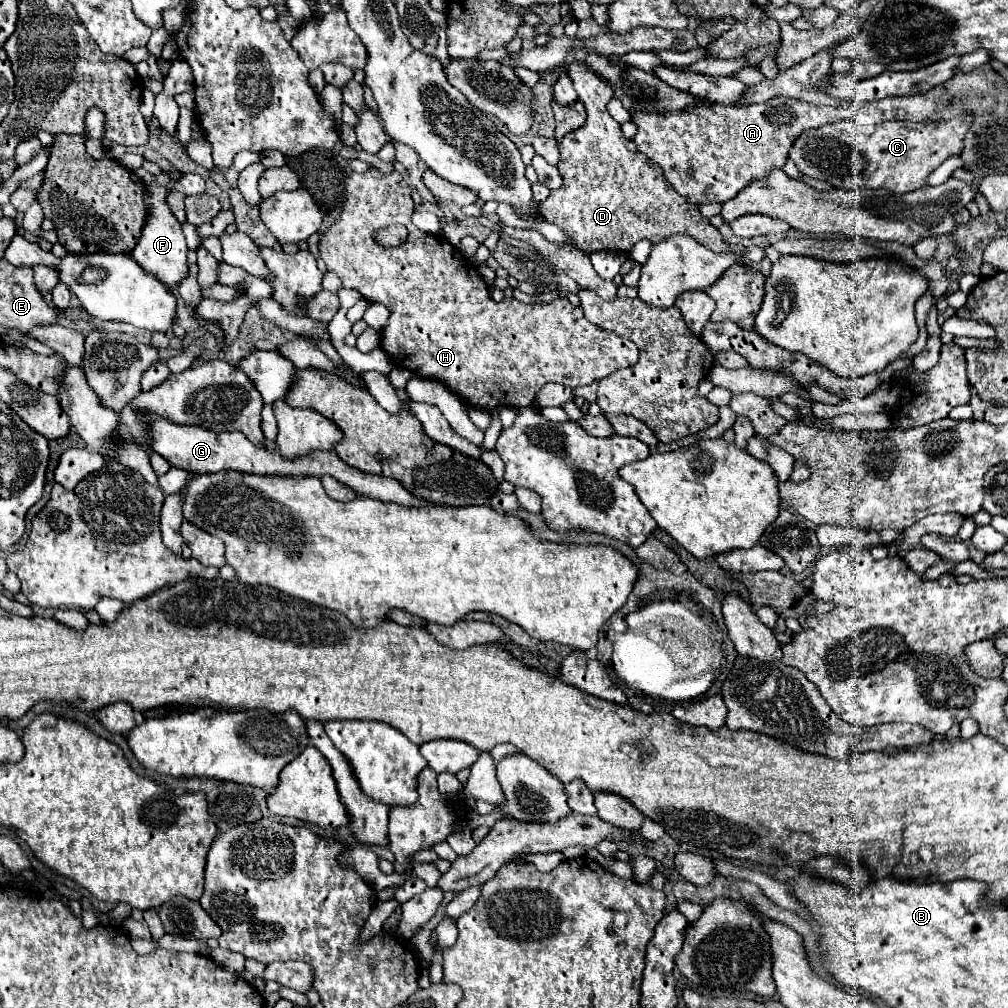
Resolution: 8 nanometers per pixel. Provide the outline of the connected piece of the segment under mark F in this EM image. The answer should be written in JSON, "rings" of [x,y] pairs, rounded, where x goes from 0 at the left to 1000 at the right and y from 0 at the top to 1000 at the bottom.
{"rings":[[[146,185],[146,192],[142,196],[144,204],[146,204],[146,216],[140,228],[140,236],[132,248],[132,256],[138,260],[138,264],[146,270],[150,270],[152,274],[156,274],[166,286],[172,286],[176,282],[180,282],[180,278],[186,272],[186,242],[184,236],[180,232],[180,222],[176,220],[176,216],[172,214],[168,202],[166,202],[166,194],[172,188],[166,185]]]}

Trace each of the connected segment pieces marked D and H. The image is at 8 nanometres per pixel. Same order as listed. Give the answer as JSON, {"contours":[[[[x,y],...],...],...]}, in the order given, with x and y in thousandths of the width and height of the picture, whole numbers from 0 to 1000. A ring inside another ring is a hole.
{"contours":[[[[578,62],[563,63],[563,69],[574,99],[580,103],[582,119],[574,129],[555,139],[557,159],[553,167],[559,175],[559,185],[549,188],[537,202],[537,214],[553,222],[566,242],[582,254],[596,248],[622,252],[638,236],[652,242],[668,232],[686,234],[707,250],[729,248],[729,254],[735,254],[739,244],[721,242],[715,230],[705,224],[701,216],[697,218],[693,204],[666,188],[656,167],[640,153],[634,153],[630,141],[616,133],[616,123],[602,111],[602,101],[608,97],[608,89],[602,81]]],[[[366,167],[360,173],[344,175],[342,198],[336,206],[336,214],[316,238],[318,256],[324,266],[340,278],[340,286],[356,288],[362,298],[386,306],[388,313],[384,325],[378,329],[378,345],[386,351],[390,363],[406,365],[416,373],[434,375],[469,403],[491,405],[525,403],[531,397],[531,389],[543,379],[572,385],[632,359],[634,347],[624,335],[594,327],[580,315],[578,308],[568,304],[563,296],[551,296],[545,302],[519,302],[511,296],[495,302],[489,300],[481,278],[465,256],[449,246],[439,234],[428,234],[414,228],[408,220],[410,208],[408,187],[396,171],[380,173],[374,167]],[[394,222],[402,224],[406,230],[400,242],[380,244],[372,238],[374,228]]]]}

